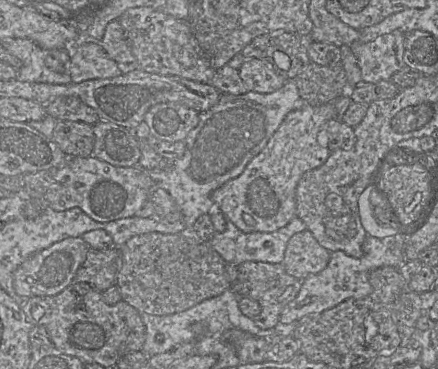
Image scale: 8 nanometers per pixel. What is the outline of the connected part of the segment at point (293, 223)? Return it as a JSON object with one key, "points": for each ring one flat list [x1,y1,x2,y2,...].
{"points":[[295,216,287,225,273,232,251,232,244,233,238,229,235,224,225,217,226,229,218,233,215,232,212,239,208,242,209,247,217,252,226,264,239,265,245,262,263,262,270,264,283,264,286,248,291,237,297,233,307,230,306,224,297,216]]}

